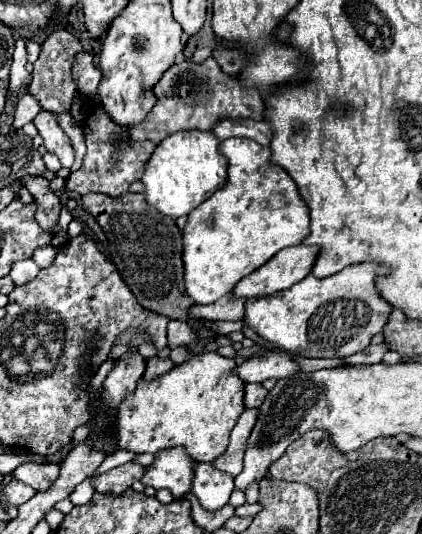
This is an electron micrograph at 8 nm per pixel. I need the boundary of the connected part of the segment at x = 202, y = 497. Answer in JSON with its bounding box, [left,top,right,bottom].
[189,464,233,512]

